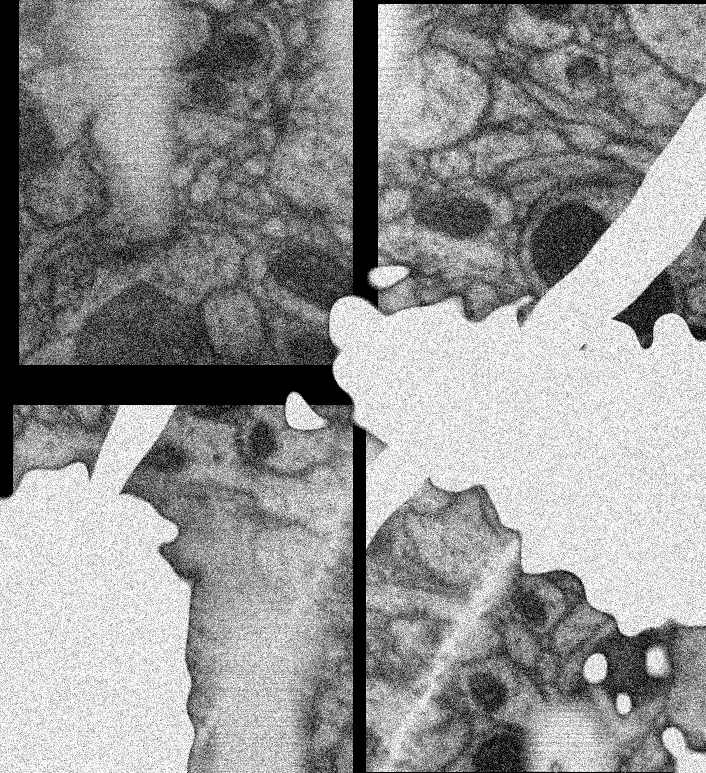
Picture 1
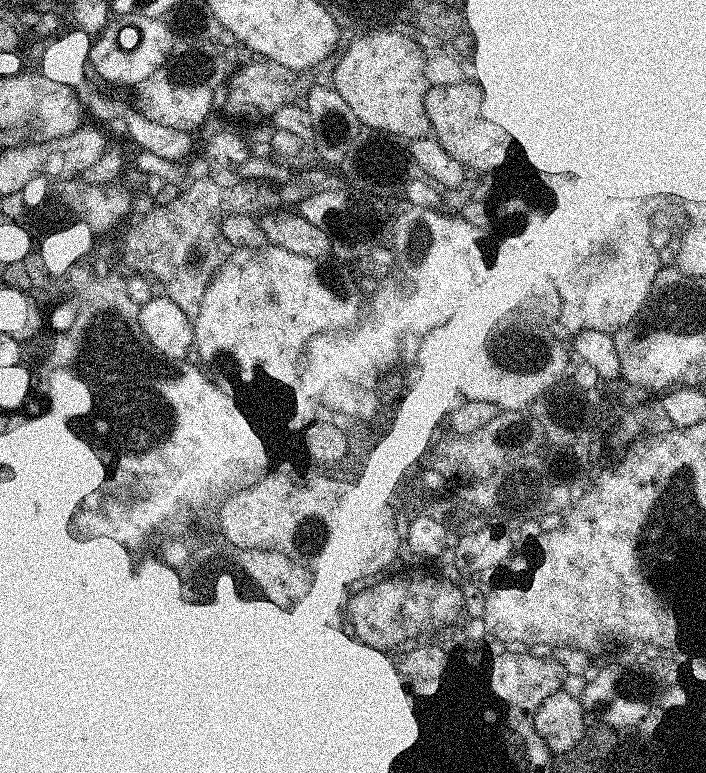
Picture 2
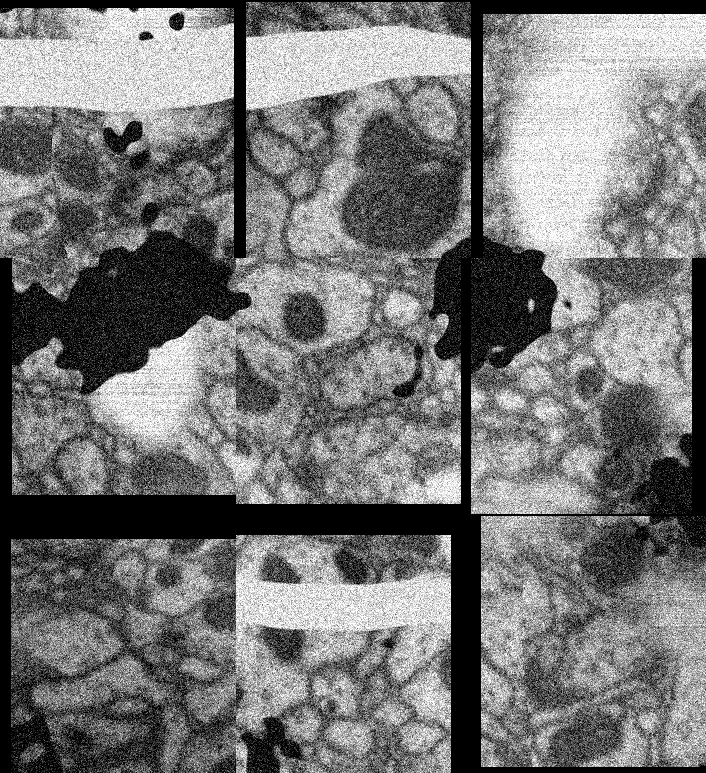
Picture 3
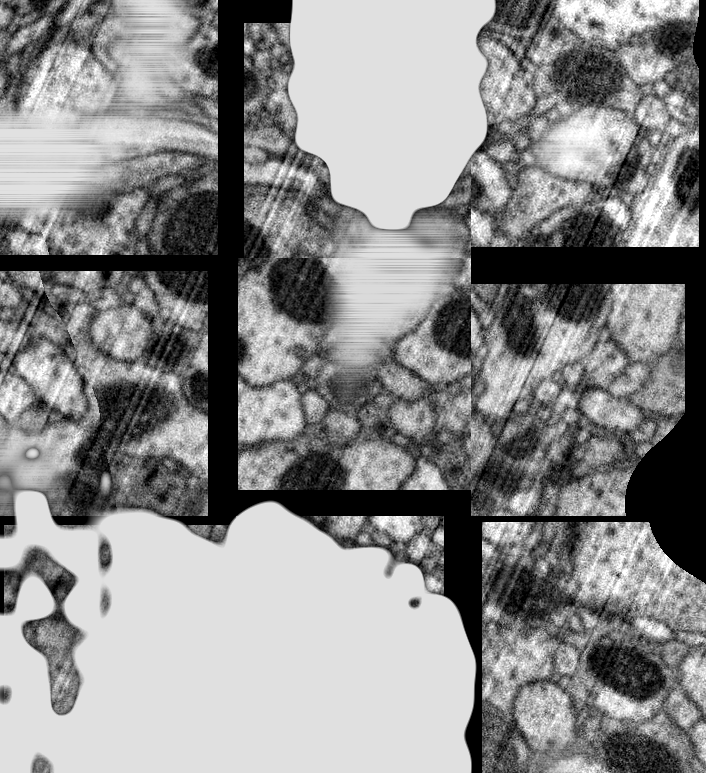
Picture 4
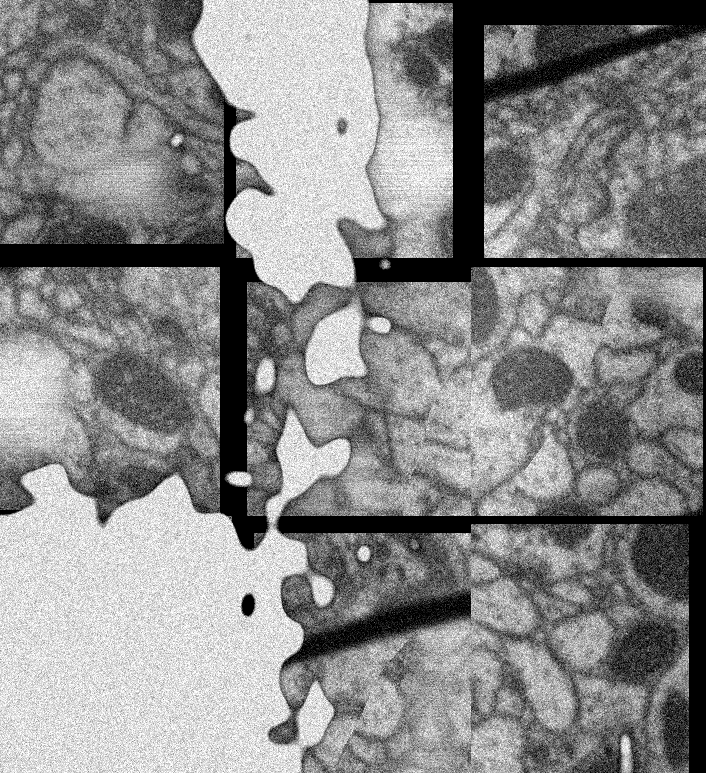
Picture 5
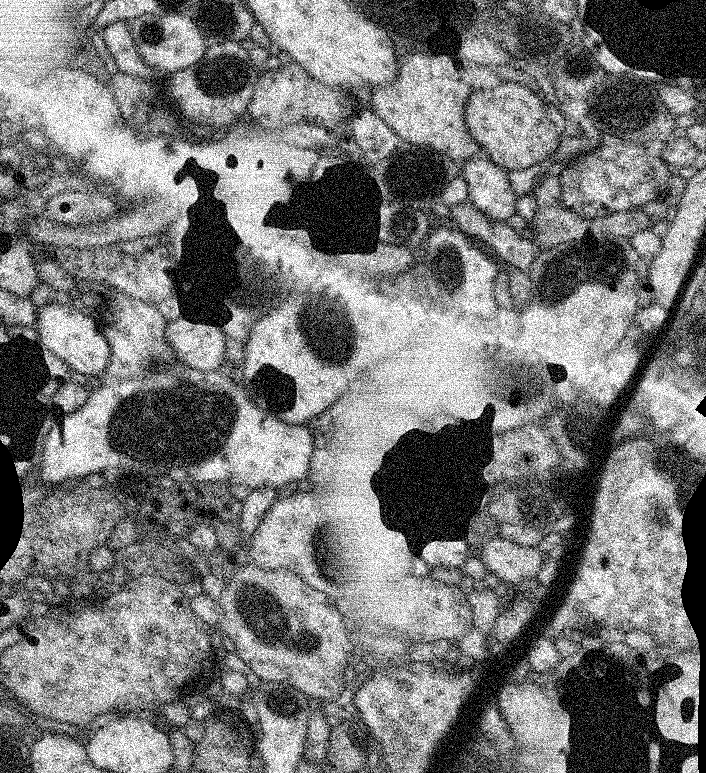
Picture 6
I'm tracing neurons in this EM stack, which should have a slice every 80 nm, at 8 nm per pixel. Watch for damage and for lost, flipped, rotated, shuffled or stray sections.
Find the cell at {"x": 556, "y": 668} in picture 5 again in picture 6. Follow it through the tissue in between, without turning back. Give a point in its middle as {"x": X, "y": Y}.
{"x": 76, "y": 338}

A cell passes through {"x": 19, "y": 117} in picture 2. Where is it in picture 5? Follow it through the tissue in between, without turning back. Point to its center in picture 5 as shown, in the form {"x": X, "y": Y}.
{"x": 81, "y": 117}

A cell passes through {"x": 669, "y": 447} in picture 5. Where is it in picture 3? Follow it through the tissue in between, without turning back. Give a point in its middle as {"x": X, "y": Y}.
{"x": 354, "y": 736}

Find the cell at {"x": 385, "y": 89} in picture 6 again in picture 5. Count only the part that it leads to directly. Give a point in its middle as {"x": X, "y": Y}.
{"x": 461, "y": 410}

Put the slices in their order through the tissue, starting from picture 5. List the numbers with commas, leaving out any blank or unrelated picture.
5, 1, 4, 6, 3, 2

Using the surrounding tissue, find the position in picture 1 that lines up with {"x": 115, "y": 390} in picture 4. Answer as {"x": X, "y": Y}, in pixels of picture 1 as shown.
{"x": 175, "y": 433}

